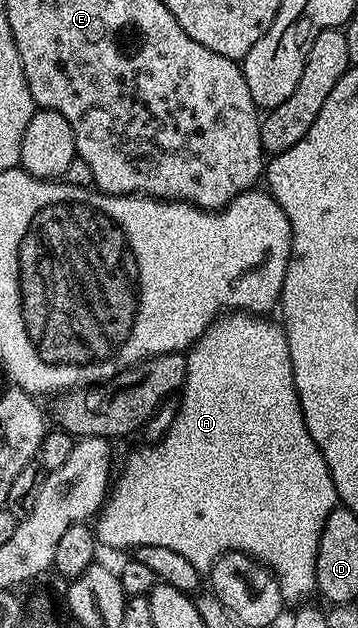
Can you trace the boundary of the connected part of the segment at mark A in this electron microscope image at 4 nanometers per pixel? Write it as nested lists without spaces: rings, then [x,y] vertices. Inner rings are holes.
[[[230,310],[225,314],[219,315],[218,319],[210,325],[210,329],[204,333],[204,335],[197,340],[195,344],[191,344],[188,351],[185,353],[186,357],[186,382],[180,389],[180,397],[182,396],[182,405],[178,408],[178,413],[172,416],[170,420],[170,429],[168,434],[163,440],[158,441],[157,444],[146,444],[138,448],[130,457],[126,460],[126,465],[121,468],[116,476],[116,483],[113,485],[112,491],[109,493],[108,499],[102,506],[100,513],[96,518],[96,539],[99,545],[105,546],[106,544],[110,548],[131,548],[131,550],[137,550],[144,546],[164,546],[168,550],[176,550],[176,554],[181,554],[184,558],[188,558],[188,562],[192,562],[192,566],[196,566],[196,570],[200,574],[209,573],[212,565],[218,561],[225,552],[244,552],[247,556],[253,556],[254,559],[259,560],[261,564],[265,564],[271,572],[274,573],[274,577],[278,580],[280,586],[280,594],[283,601],[294,603],[294,606],[301,605],[311,595],[315,595],[318,583],[316,582],[316,554],[318,553],[318,547],[320,546],[320,534],[324,530],[326,525],[326,519],[328,514],[332,514],[334,508],[339,507],[340,501],[336,494],[336,486],[332,482],[332,474],[328,470],[328,462],[324,462],[324,458],[320,454],[320,450],[316,446],[316,442],[312,442],[312,434],[308,434],[308,426],[304,422],[304,414],[302,413],[302,407],[300,406],[300,398],[298,397],[298,391],[294,385],[294,371],[292,370],[292,358],[290,357],[290,351],[288,350],[288,342],[286,341],[285,331],[277,323],[273,324],[272,321],[266,320],[265,315],[255,314],[252,312],[244,312],[241,310]]]

